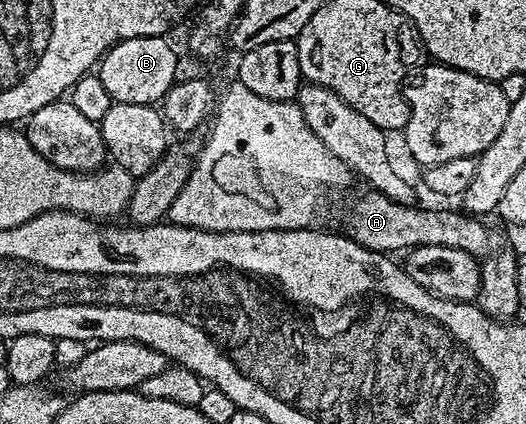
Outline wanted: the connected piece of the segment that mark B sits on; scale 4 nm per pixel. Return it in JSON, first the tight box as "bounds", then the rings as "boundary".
{"bounds":[96,37,179,106],"boundary":[[[165,37],[133,38],[118,42],[102,55],[96,73],[100,80],[104,80],[104,88],[108,88],[111,100],[145,106],[161,103],[179,77],[178,54],[166,41]]]}

